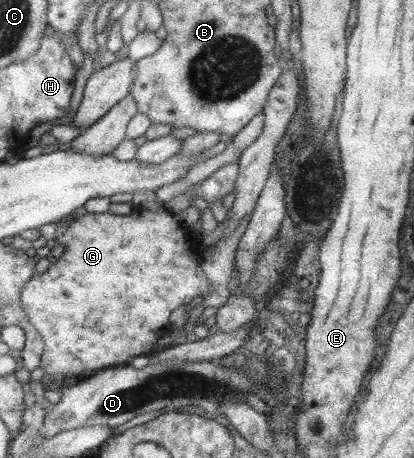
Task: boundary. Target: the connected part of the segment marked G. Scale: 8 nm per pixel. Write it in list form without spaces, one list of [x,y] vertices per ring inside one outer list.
[[[134,208],[129,215],[117,215],[110,210],[103,213],[85,213],[80,217],[70,215],[63,217],[57,224],[55,231],[55,240],[57,244],[64,244],[64,253],[57,258],[56,262],[51,263],[48,270],[44,273],[35,273],[29,279],[29,282],[23,286],[21,290],[21,305],[23,311],[27,313],[27,319],[33,323],[33,327],[37,332],[41,333],[41,338],[45,341],[45,346],[41,355],[40,365],[45,374],[55,378],[57,381],[63,379],[87,377],[90,374],[112,367],[115,365],[128,364],[130,359],[137,355],[149,355],[153,351],[153,345],[164,332],[171,328],[169,316],[175,308],[188,304],[191,300],[195,300],[197,296],[205,297],[211,292],[211,283],[207,279],[207,275],[203,272],[200,261],[195,260],[195,254],[199,255],[197,249],[197,240],[185,237],[186,229],[181,224],[180,216],[168,211],[167,209],[159,209],[158,211]]]

